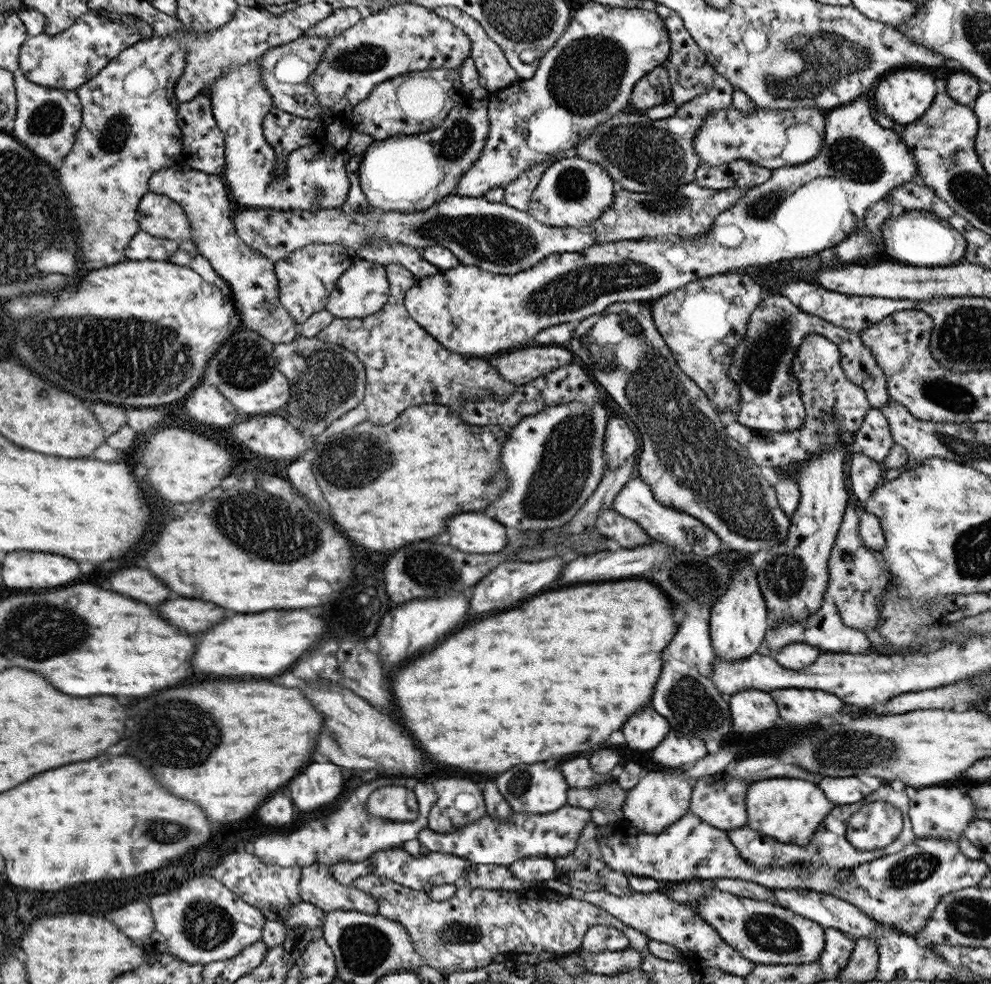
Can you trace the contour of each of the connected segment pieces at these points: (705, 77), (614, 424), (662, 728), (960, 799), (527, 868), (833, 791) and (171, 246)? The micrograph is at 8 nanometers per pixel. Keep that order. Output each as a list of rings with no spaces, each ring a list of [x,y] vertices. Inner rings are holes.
[[[658,4],[656,12],[664,21],[664,25],[668,30],[668,37],[670,37],[670,54],[665,68],[672,84],[672,102],[679,108],[680,105],[686,105],[694,97],[706,94],[707,91],[712,89],[715,68],[708,63],[706,55],[698,48],[688,30],[686,30],[682,17],[678,16],[676,10]]]
[[[621,417],[608,418],[602,453],[606,457],[608,471],[618,468],[626,459],[632,458],[639,451],[638,434]]]
[[[644,708],[622,726],[626,736],[625,744],[632,750],[653,751],[656,746],[671,732],[670,724],[666,718],[658,716],[656,710]]]
[[[942,786],[920,787],[910,791],[908,817],[918,839],[944,839],[958,842],[970,821],[974,820],[974,804],[966,792]]]
[[[532,857],[510,865],[514,877],[531,885],[555,884],[556,865],[553,858]]]
[[[824,778],[820,788],[824,790],[826,798],[830,798],[830,802],[840,805],[860,802],[873,792],[858,778]]]
[[[142,230],[131,238],[130,244],[123,250],[124,256],[130,260],[142,261],[146,259],[168,261],[179,249],[176,240],[158,238]]]

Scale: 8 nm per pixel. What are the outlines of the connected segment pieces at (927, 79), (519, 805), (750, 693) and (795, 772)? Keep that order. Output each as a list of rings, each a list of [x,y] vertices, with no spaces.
[[[902,68],[885,75],[872,90],[874,108],[890,116],[895,124],[908,125],[918,120],[930,106],[936,93],[936,75],[930,70],[919,68]]]
[[[538,762],[532,766],[530,764],[514,766],[508,772],[500,774],[496,778],[496,784],[513,811],[532,814],[544,814],[562,808],[566,805],[567,792],[570,790],[562,770],[546,762]]]
[[[750,688],[732,695],[729,703],[733,729],[731,740],[752,738],[754,733],[770,730],[778,718],[778,708],[769,692]]]
[[[746,758],[733,763],[728,773],[734,779],[748,783],[758,782],[764,778],[802,778],[810,780],[810,774],[792,764],[782,764],[776,758]]]

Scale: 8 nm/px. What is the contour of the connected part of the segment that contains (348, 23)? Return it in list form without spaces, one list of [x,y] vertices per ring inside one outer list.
[[[352,7],[339,8],[334,10],[328,18],[321,20],[319,24],[312,26],[303,36],[322,36],[322,38],[331,38],[340,35],[362,20],[366,14],[362,10]]]

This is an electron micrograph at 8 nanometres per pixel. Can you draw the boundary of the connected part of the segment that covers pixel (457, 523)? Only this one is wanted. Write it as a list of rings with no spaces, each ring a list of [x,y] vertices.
[[[462,512],[446,520],[450,546],[467,553],[488,554],[503,550],[508,528],[480,512]]]

